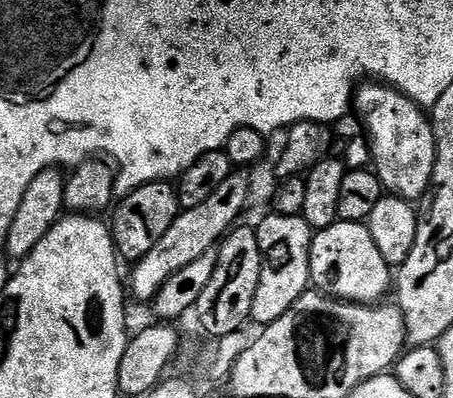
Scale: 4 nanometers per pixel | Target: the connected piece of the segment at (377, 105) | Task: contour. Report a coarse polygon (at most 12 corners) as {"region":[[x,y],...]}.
{"region":[[377,81],[355,90],[383,192],[418,201],[436,161],[427,112]]}

